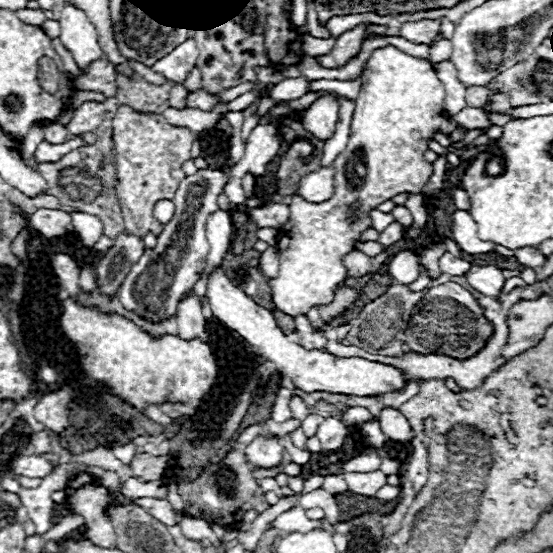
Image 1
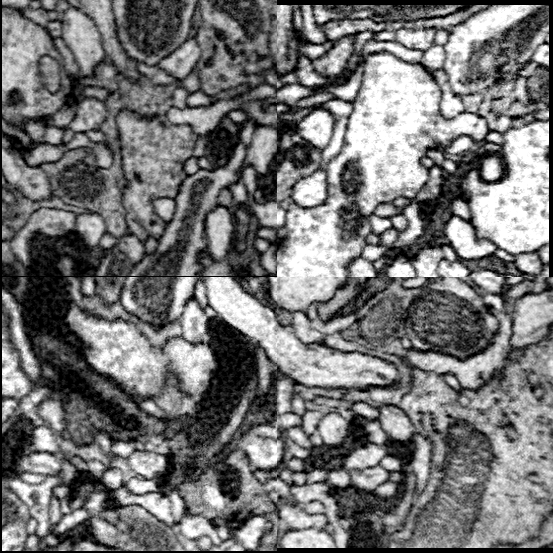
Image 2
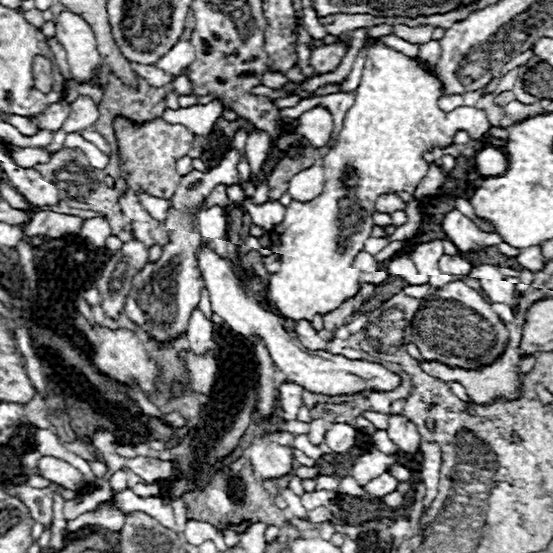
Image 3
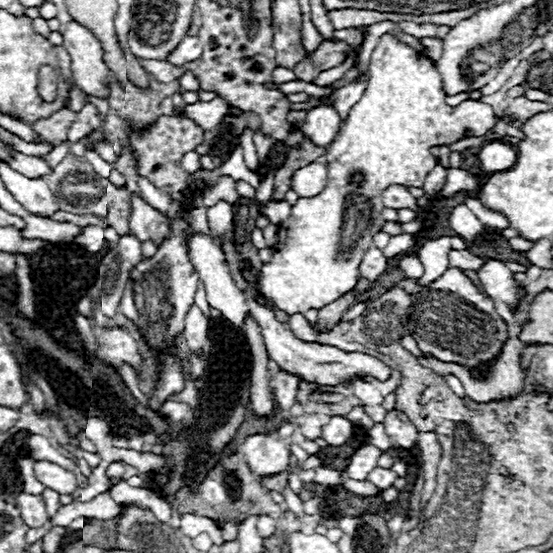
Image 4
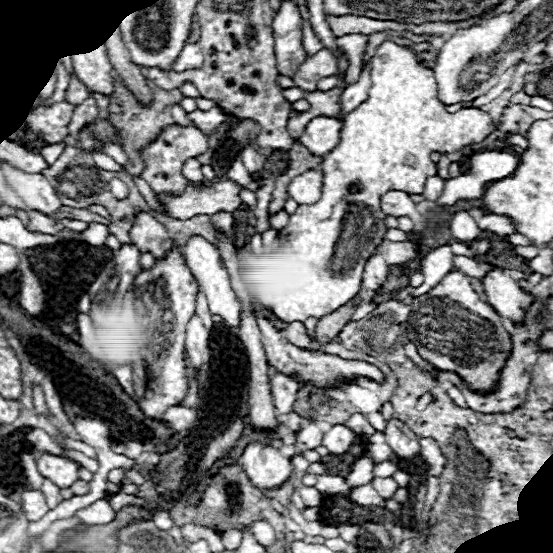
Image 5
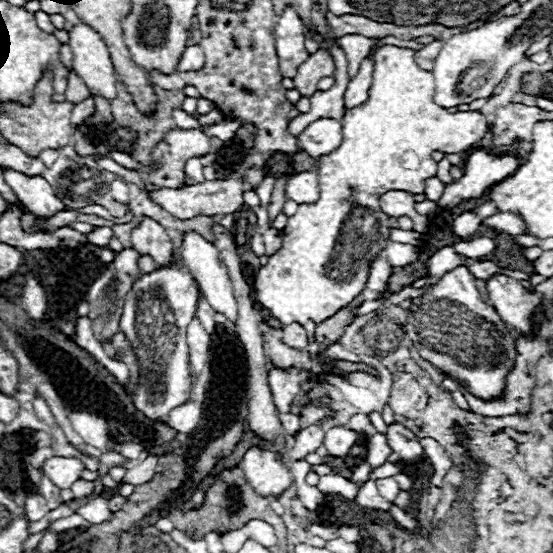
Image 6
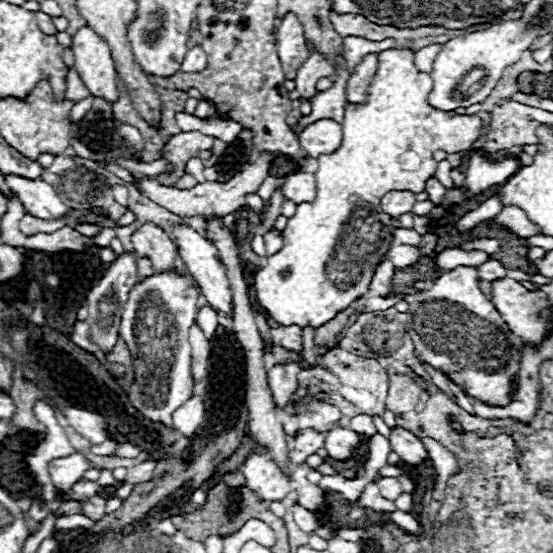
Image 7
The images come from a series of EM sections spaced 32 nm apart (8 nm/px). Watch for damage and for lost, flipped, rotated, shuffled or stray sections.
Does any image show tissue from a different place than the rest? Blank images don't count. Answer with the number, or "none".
none

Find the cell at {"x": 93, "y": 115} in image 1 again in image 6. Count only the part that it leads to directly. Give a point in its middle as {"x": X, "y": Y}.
{"x": 84, "y": 110}

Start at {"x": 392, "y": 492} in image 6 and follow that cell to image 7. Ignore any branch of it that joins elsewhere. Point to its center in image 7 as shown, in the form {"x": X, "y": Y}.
{"x": 390, "y": 488}

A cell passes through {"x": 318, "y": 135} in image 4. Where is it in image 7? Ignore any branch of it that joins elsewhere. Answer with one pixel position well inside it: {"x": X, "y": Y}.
{"x": 324, "y": 137}

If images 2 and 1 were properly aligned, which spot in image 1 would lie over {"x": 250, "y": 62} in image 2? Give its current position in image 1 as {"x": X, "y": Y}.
{"x": 248, "y": 63}

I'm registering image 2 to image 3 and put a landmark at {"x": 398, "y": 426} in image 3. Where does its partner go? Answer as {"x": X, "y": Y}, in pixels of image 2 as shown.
{"x": 391, "y": 419}

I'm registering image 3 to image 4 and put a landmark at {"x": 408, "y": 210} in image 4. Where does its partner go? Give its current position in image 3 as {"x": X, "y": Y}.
{"x": 401, "y": 216}

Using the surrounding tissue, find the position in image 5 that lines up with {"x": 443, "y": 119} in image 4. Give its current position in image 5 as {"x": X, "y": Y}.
{"x": 442, "y": 126}

